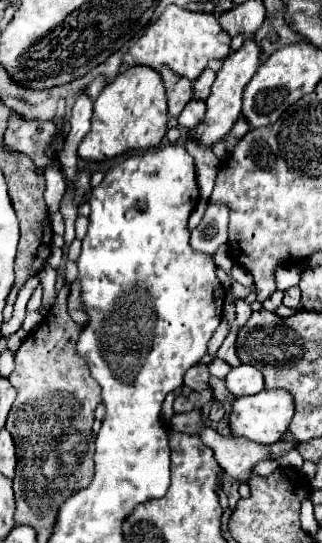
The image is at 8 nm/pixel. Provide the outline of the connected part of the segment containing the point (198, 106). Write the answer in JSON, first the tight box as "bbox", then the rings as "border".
{"bbox":[178,100,206,130],"border":[[[192,100],[192,102],[186,104],[182,114],[178,116],[178,122],[180,122],[180,126],[192,130],[192,128],[196,128],[204,120],[204,116],[206,116],[206,102]]]}

